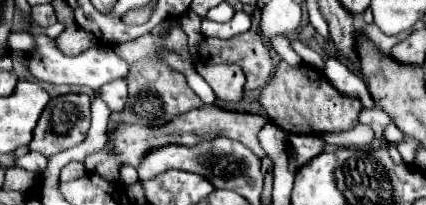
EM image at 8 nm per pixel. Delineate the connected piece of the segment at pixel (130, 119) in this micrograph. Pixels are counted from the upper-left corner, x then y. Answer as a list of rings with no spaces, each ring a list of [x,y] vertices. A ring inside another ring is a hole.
[[[179,24],[167,34],[165,40],[161,40],[159,36],[153,34],[145,34],[141,38],[129,40],[125,44],[117,44],[115,52],[119,56],[123,56],[133,68],[127,76],[129,82],[129,98],[127,104],[121,112],[113,112],[109,118],[109,130],[115,130],[119,124],[141,124],[141,126],[163,126],[167,122],[171,122],[175,116],[189,112],[191,108],[199,108],[203,106],[203,102],[199,100],[199,96],[195,96],[195,92],[191,92],[191,88],[187,88],[187,80],[185,76],[179,76],[179,72],[171,72],[169,68],[163,68],[163,64],[159,64],[159,60],[155,60],[155,52],[157,46],[165,46],[175,50],[184,60],[193,63],[190,52],[187,52],[187,36],[181,32]]]

